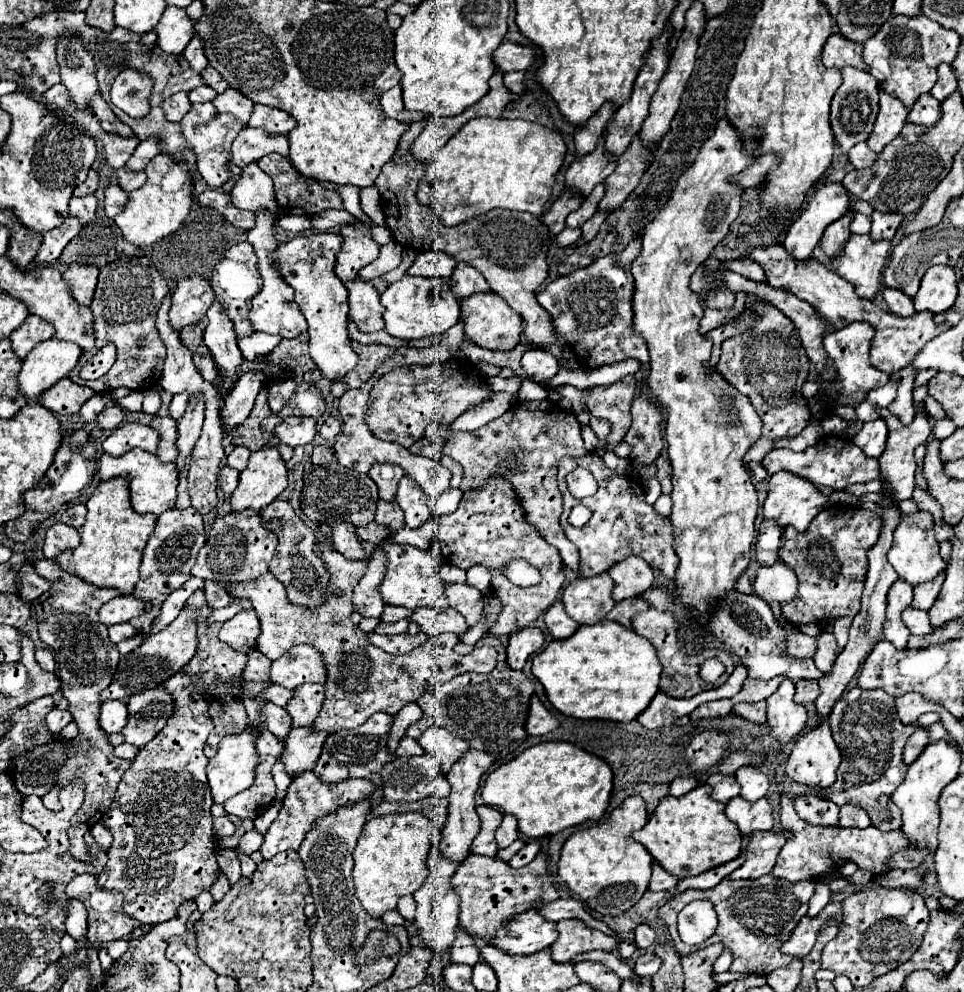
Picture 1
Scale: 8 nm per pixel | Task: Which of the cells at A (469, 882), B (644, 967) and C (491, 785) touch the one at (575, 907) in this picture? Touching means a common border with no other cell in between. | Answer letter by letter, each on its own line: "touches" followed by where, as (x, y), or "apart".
A: touches (548, 903)
B: apart
C: apart

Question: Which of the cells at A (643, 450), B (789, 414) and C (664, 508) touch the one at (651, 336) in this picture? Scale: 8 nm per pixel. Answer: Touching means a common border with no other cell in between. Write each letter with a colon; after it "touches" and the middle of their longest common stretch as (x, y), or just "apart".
A: touches (654, 402)
B: touches (752, 406)
C: touches (671, 506)

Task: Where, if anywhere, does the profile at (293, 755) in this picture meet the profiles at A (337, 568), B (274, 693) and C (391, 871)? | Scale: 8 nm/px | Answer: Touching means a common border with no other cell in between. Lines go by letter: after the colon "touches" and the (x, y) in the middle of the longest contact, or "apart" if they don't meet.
A: touches (318, 731)
B: apart
C: apart

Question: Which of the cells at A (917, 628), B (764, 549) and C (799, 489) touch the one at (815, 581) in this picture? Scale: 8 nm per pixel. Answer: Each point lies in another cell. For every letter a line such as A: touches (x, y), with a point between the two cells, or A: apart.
A: apart
B: touches (782, 543)
C: touches (808, 523)

